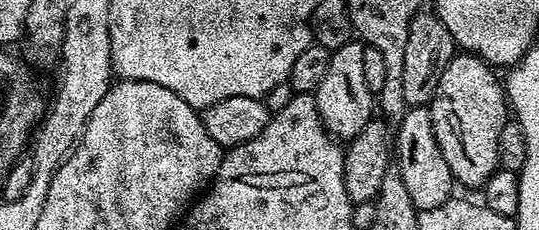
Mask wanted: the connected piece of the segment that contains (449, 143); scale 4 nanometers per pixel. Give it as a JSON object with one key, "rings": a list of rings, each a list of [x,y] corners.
{"rings":[[[468,53],[454,54],[453,60],[443,69],[439,85],[433,94],[432,103],[428,104],[431,121],[435,129],[435,141],[439,141],[439,150],[447,160],[454,180],[465,187],[484,188],[485,182],[499,169],[499,133],[510,118],[511,108],[507,102],[502,80],[497,79],[498,72],[488,63]]]}

